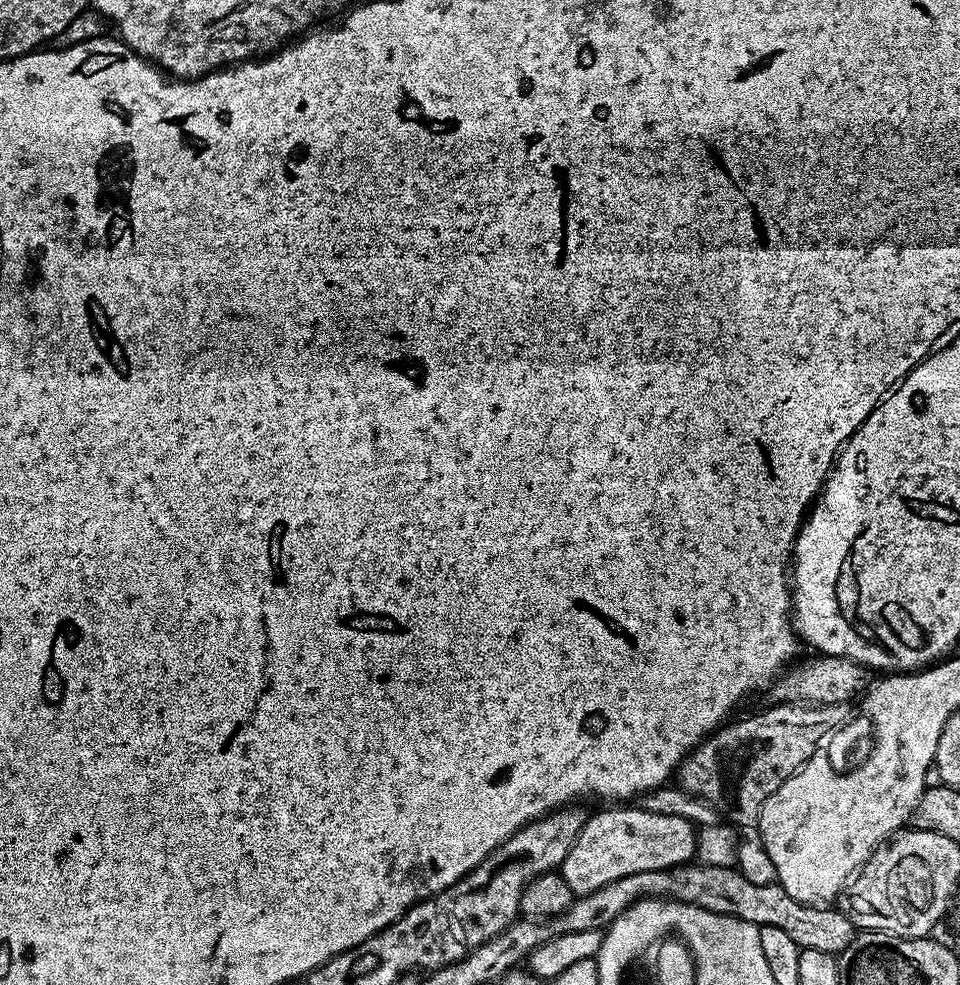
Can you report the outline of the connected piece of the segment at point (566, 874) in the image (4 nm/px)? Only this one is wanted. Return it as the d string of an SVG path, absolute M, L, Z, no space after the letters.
M608 806L605 812L596 812L585 819L582 830L570 846L570 854L559 866L560 877L570 886L577 897L590 894L610 882L618 882L618 878L626 878L630 874L642 874L650 870L666 870L678 868L689 863L696 856L698 828L686 818L674 814L647 813L637 806Z

